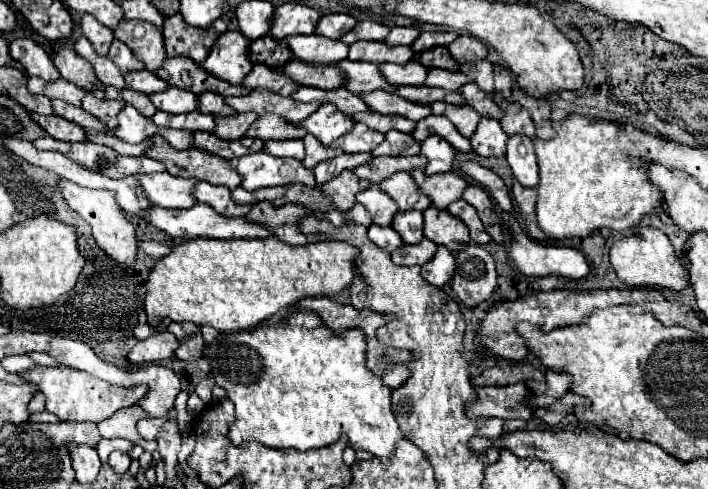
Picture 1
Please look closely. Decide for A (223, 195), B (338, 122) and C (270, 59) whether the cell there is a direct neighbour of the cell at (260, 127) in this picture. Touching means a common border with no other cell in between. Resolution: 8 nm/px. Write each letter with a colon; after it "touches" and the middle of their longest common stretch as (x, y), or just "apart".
A: apart
B: touches (303, 127)
C: apart

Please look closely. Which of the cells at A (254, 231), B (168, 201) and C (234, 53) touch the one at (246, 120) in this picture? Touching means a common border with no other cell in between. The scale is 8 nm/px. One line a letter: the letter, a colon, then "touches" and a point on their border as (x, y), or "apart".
A: apart
B: apart
C: apart

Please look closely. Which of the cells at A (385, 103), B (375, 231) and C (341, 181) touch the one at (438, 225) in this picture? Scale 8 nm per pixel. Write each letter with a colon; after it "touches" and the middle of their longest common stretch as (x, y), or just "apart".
A: apart
B: apart
C: apart

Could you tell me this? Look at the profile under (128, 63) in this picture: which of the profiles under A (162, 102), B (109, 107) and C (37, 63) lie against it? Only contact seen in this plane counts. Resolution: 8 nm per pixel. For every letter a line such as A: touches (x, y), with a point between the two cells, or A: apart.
A: apart
B: apart
C: apart

